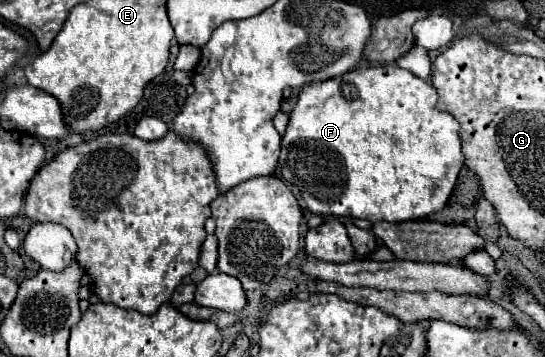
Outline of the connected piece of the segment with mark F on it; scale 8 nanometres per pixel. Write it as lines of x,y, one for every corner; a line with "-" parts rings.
396,63
390,65
378,65
378,67
360,67
352,69
346,75
332,77
322,83
308,85
300,91
298,103
294,111
290,113
290,123
286,129
286,135
282,137
282,151
280,151
280,177
304,199
306,207
314,215
334,215
334,217
356,217
356,219
366,219
370,223
376,221
388,221
388,223
400,223
400,221
412,221
412,219
426,219
432,213
438,213
446,207
452,189
456,185
458,173
464,165
464,153
460,147
460,137
458,137
458,121
450,113
442,113
436,109
436,99
438,93
434,91
434,85
418,79
410,71
398,67

